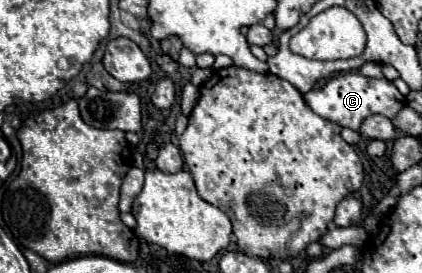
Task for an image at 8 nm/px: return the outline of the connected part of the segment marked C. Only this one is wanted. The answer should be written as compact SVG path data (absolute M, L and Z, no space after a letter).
M341 73L341 75L333 77L333 79L329 79L325 87L313 89L313 91L305 93L303 97L305 97L307 105L317 115L321 115L323 119L331 119L333 123L339 123L339 125L355 129L355 131L359 131L361 123L369 115L379 113L379 115L385 115L385 117L393 119L397 115L397 111L405 107L405 97L397 91L393 81L369 79L369 77L359 75L359 73Z

